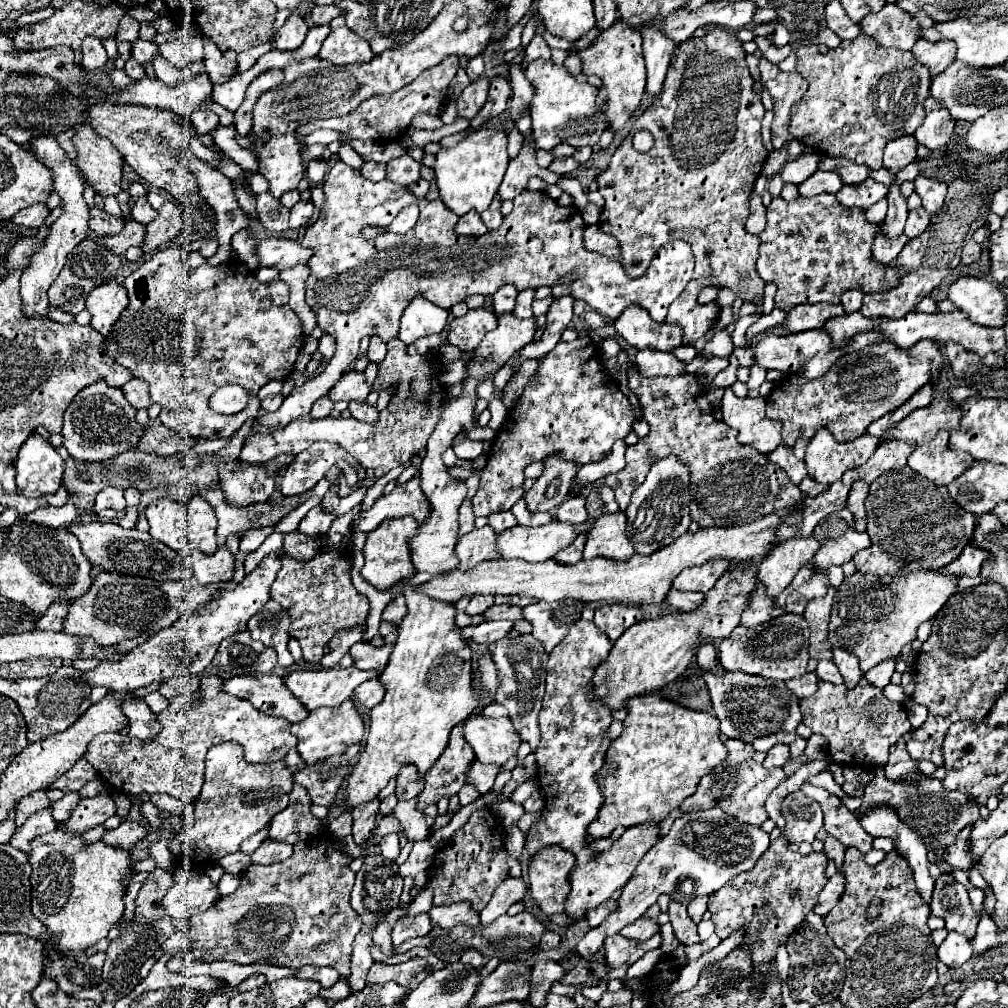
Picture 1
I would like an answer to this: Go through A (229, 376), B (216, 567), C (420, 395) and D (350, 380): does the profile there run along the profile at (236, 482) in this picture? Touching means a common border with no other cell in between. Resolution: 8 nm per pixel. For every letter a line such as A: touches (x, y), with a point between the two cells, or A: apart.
A: apart
B: apart
C: touches (251, 463)
D: apart

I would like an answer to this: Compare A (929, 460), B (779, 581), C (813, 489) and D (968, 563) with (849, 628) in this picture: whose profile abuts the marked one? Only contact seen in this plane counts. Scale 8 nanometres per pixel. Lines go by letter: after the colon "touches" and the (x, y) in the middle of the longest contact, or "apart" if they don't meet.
A: apart
B: apart
C: apart
D: touches (950, 573)

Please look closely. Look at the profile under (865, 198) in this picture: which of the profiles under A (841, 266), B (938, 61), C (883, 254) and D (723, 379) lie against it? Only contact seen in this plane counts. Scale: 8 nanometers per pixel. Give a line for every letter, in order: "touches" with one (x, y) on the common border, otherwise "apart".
A: touches (846, 206)
B: apart
C: apart
D: apart

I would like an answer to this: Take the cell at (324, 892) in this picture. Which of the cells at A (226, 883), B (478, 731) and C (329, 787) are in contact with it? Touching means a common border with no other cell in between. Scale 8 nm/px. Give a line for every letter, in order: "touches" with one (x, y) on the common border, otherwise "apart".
A: touches (235, 889)
B: apart
C: apart

